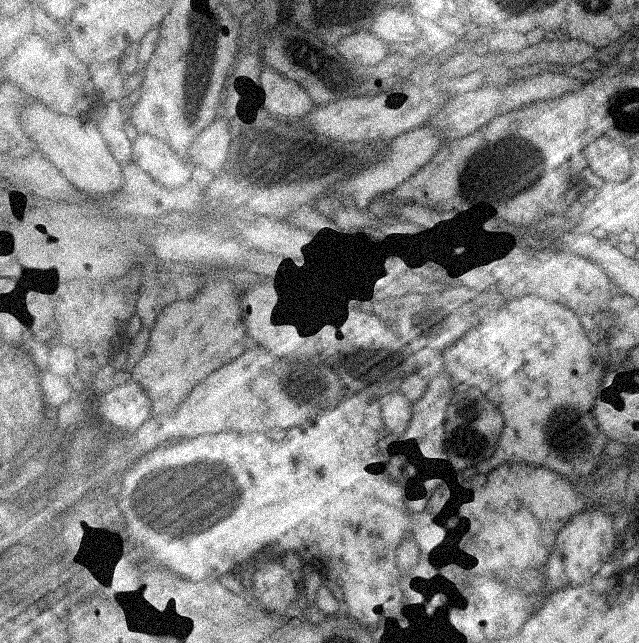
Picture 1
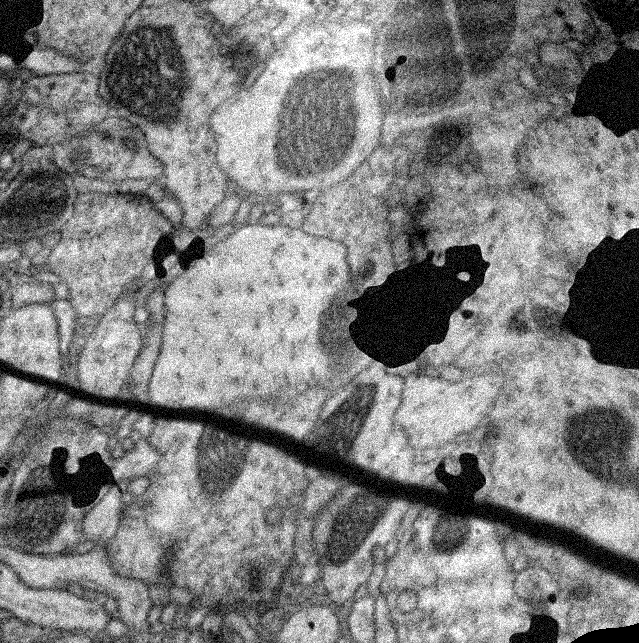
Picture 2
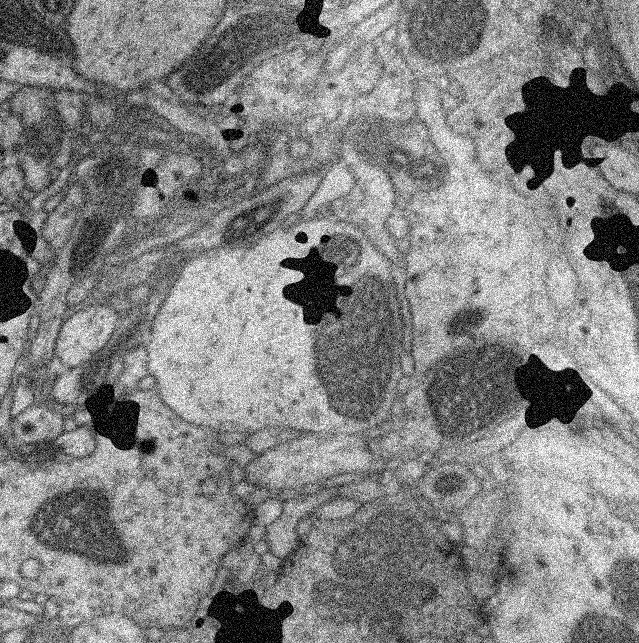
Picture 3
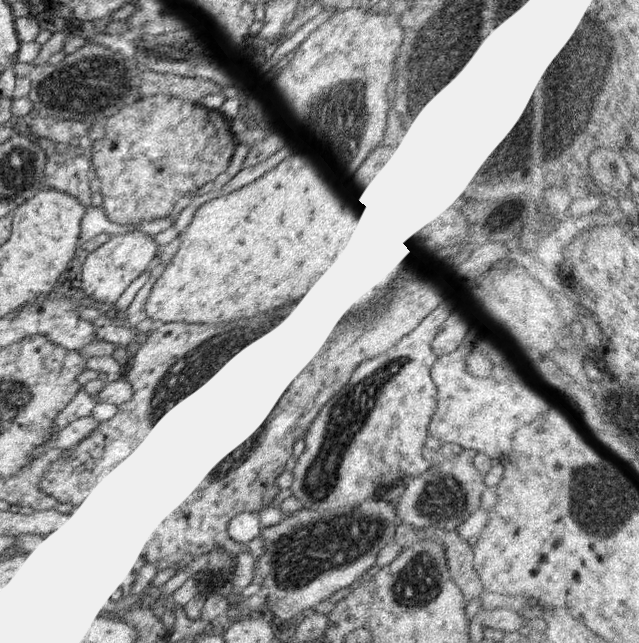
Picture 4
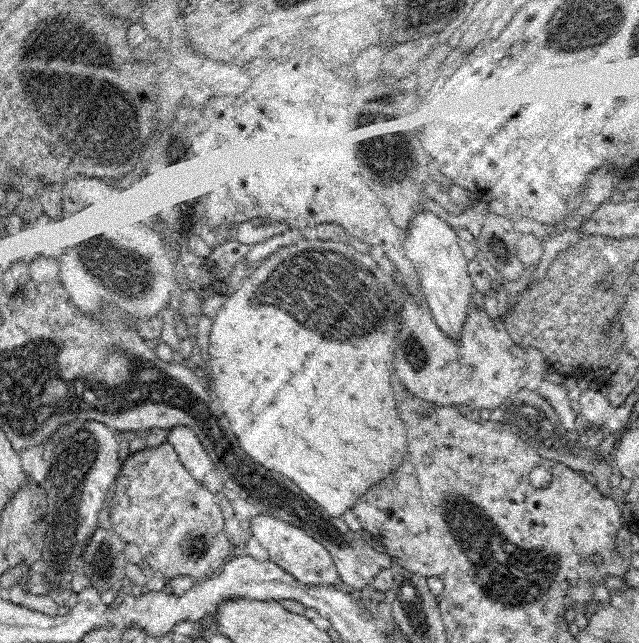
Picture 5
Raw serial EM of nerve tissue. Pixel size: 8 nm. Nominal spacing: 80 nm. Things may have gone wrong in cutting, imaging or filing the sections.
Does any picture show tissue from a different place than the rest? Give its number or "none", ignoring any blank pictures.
1

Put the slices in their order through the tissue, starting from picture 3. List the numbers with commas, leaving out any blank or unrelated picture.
3, 5, 2, 4

